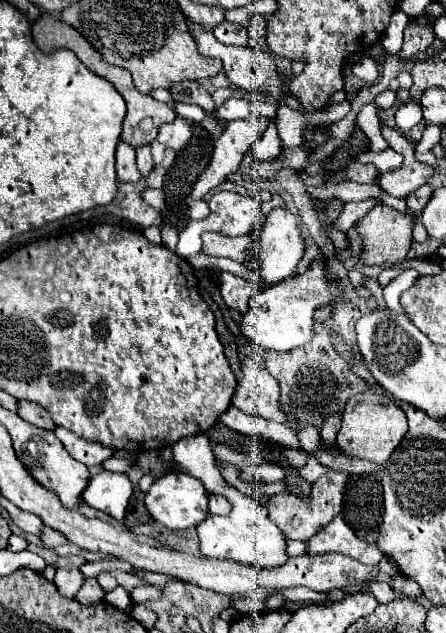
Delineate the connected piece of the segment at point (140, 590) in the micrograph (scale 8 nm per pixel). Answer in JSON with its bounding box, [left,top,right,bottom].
[130,585,160,603]

